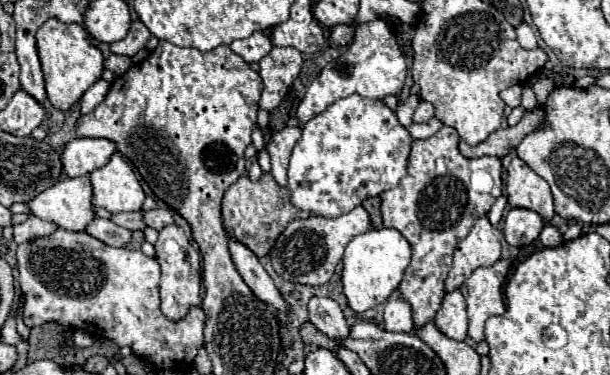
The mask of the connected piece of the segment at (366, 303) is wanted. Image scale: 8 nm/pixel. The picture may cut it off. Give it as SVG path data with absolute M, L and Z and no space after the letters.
M392 228L382 230L368 230L356 236L344 252L344 268L342 268L342 294L348 300L348 306L362 314L366 310L376 308L378 304L386 302L390 294L398 288L406 266L410 264L410 244L408 240Z

